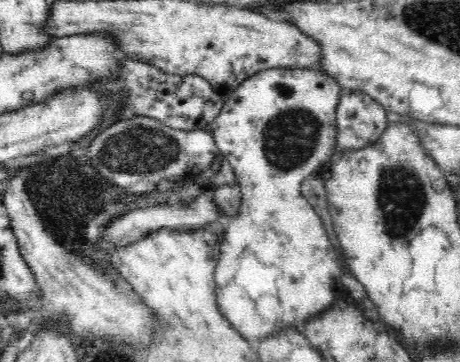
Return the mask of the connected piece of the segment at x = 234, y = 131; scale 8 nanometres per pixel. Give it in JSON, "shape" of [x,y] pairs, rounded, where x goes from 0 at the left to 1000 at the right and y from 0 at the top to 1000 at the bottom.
{"shape":[[[639,182],[630,188],[598,185],[576,191],[559,196],[504,254],[500,268],[489,273],[480,309],[457,343],[467,378],[467,398],[504,459],[526,536],[526,561],[520,583],[504,605],[491,613],[493,630],[483,649],[478,704],[467,743],[467,807],[474,856],[496,884],[500,901],[535,942],[565,945],[570,936],[596,925],[596,920],[604,923],[604,914],[613,914],[613,909],[626,909],[626,901],[639,901],[650,920],[661,920],[661,901],[670,881],[700,867],[700,856],[713,854],[737,818],[752,815],[752,798],[743,779],[743,740],[735,729],[737,713],[726,680],[722,680],[709,635],[704,635],[698,599],[657,539],[654,525],[661,494],[678,486],[685,475],[702,470],[707,453],[724,428],[730,403],[730,373],[735,373],[735,348],[730,348],[728,334],[730,307],[741,260],[741,235],[704,196],[643,188]]]}

